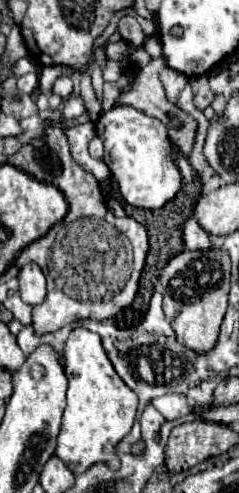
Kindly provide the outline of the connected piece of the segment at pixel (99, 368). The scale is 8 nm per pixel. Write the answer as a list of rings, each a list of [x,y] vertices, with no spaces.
[[[72,328],[64,346],[62,364],[68,378],[68,406],[62,416],[62,428],[54,454],[74,474],[82,474],[98,462],[106,464],[110,470],[118,470],[120,460],[116,446],[134,424],[138,408],[136,394],[126,388],[122,378],[114,372],[114,366],[102,348],[100,336],[86,328]]]

